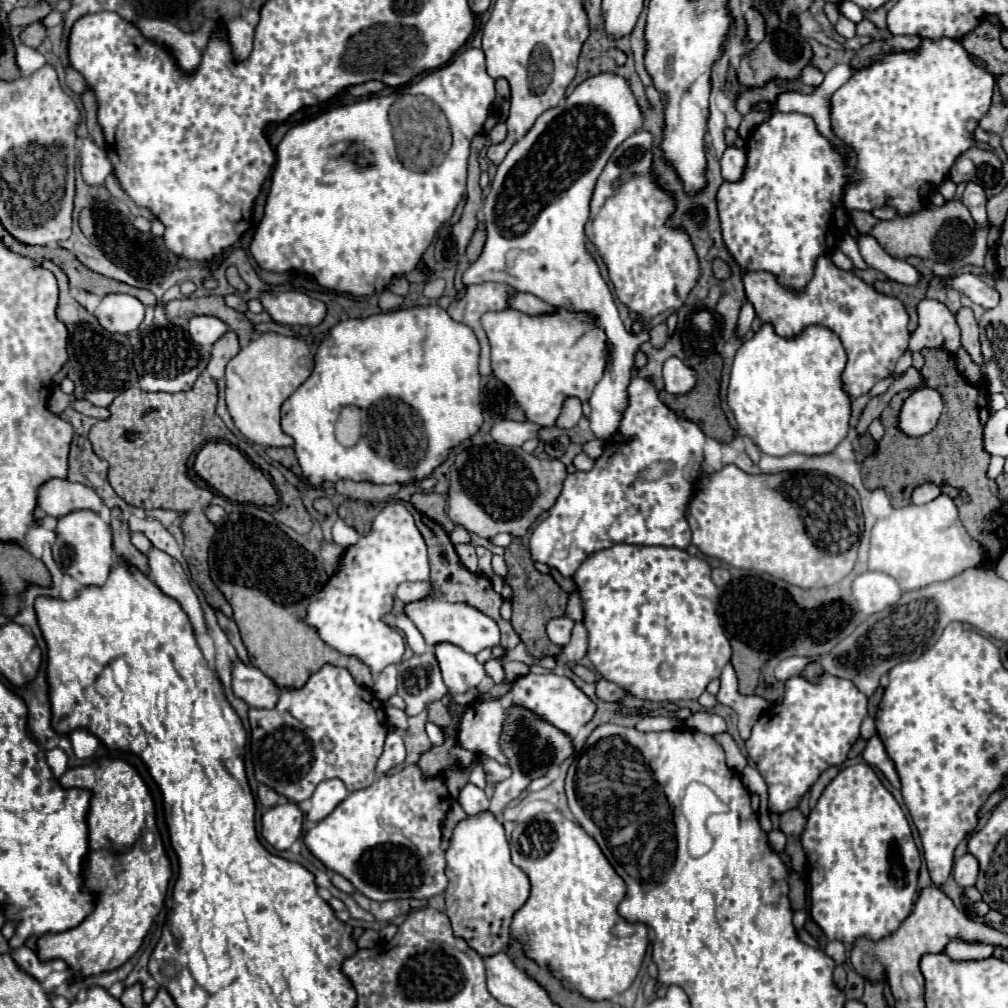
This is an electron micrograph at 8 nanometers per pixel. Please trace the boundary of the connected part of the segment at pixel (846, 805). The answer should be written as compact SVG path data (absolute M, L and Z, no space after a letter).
M867 763L841 769L839 775L825 787L815 809L807 817L801 843L807 855L807 871L811 881L811 917L829 941L851 945L861 935L875 941L883 939L897 931L901 921L911 913L921 867L919 851L899 803L883 787Z

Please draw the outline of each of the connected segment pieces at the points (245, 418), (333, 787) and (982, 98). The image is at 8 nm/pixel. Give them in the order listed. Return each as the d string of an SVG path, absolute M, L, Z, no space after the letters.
M267 331L253 339L247 347L243 347L229 363L227 363L227 373L225 373L225 401L227 409L233 417L235 427L253 443L259 443L263 447L289 447L293 445L293 439L285 435L279 427L279 409L281 403L311 375L313 371L313 353L309 345L303 339L297 337L287 337L279 335L273 331Z
M327 779L321 781L311 797L311 809L307 811L307 821L309 823L319 823L321 819L325 819L325 815L329 815L333 811L333 807L337 807L337 803L341 803L345 797L349 795L347 787L343 785L341 779Z
M947 37L939 41L923 39L917 53L893 53L883 59L881 63L855 71L833 95L831 125L835 125L835 135L857 153L857 173L847 185L845 207L849 211L873 211L889 205L899 217L905 217L931 205L933 191L949 177L957 157L975 145L973 131L991 105L993 75L973 65L963 45Z

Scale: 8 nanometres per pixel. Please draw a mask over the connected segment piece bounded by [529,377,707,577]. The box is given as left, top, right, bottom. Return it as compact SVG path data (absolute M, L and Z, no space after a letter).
M633 377L627 387L627 407L621 415L617 433L623 437L619 443L607 443L601 457L595 459L591 471L577 471L567 475L561 495L549 509L549 517L543 519L529 541L531 559L555 567L563 577L573 577L577 567L593 553L609 549L619 543L633 545L661 545L687 549L691 543L691 529L687 523L687 507L693 497L693 487L701 479L705 433L701 427L689 419L679 417L669 407L665 407L655 387L641 377Z

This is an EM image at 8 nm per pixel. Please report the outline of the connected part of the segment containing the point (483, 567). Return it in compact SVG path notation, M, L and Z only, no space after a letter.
M477 547L477 557L479 557L479 575L485 575L485 577L493 577L493 571L491 571L491 551L483 549L483 547Z

